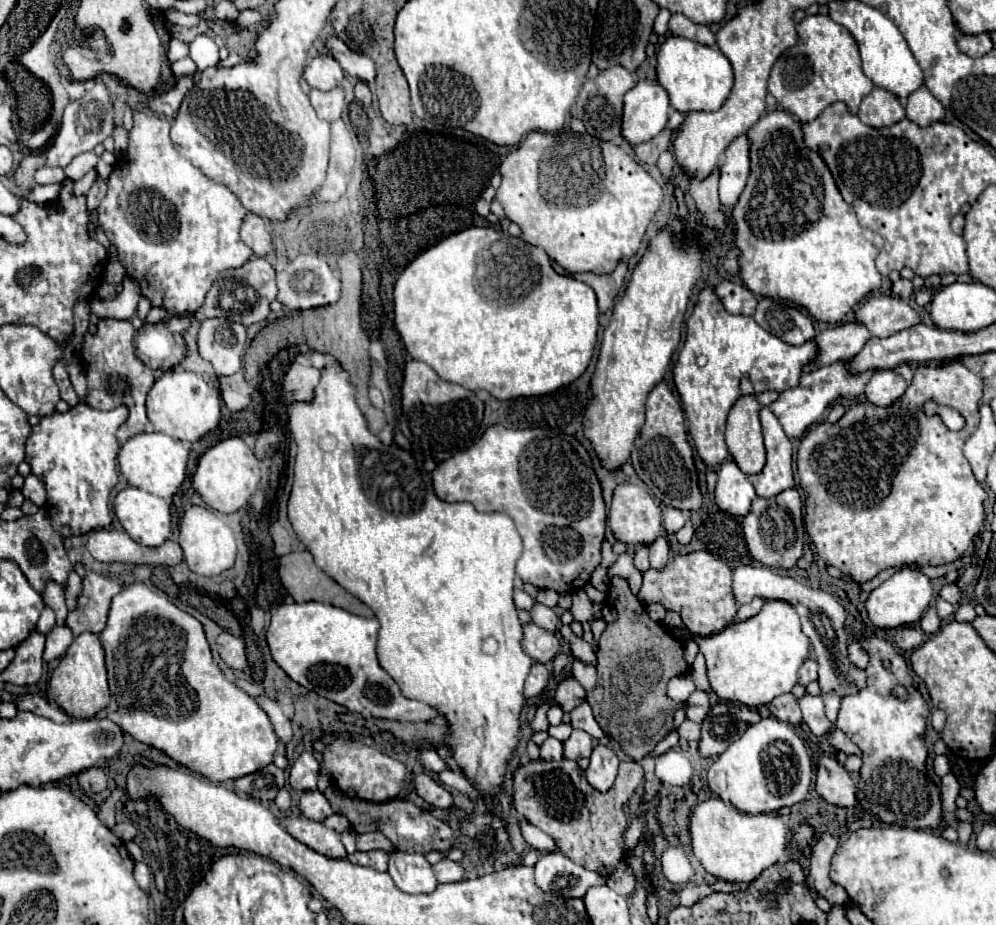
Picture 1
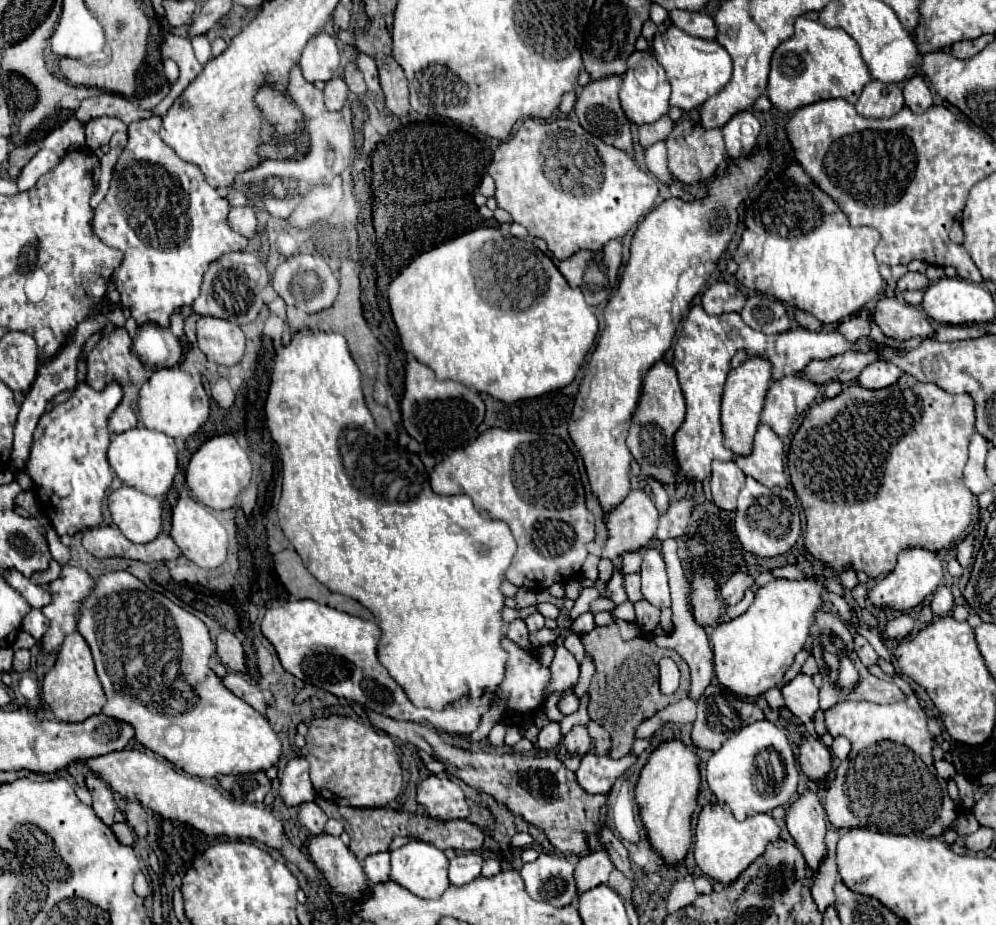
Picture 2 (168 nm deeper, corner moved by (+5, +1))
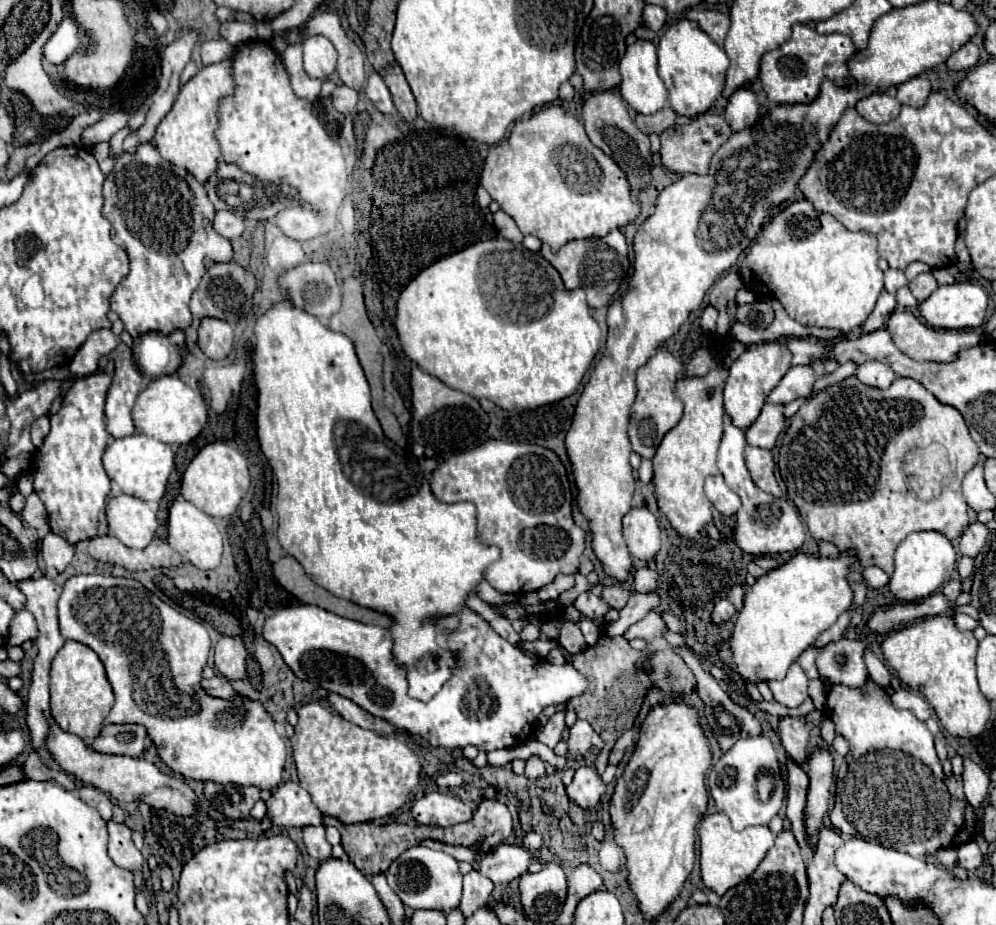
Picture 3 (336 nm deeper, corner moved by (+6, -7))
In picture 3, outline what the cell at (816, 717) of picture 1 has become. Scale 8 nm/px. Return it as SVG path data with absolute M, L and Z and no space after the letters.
M795 662L791 668L789 668L789 672L787 672L787 676L783 678L783 680L775 680L775 682L769 682L769 688L771 688L771 692L773 692L773 698L779 702L779 704L783 704L783 706L787 706L787 708L797 708L797 706L801 706L807 698L809 698L809 694L807 694L807 676L803 674L803 670L801 670L801 666Z

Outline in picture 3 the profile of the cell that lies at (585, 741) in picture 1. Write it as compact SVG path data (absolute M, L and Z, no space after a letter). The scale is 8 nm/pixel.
M577 720L571 726L571 734L569 734L569 754L573 758L581 758L585 752L591 750L591 736L593 736L593 728L589 722L585 720Z

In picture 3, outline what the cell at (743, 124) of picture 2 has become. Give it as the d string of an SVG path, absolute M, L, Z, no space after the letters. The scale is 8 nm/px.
M751 88L737 90L725 106L725 122L729 124L729 128L733 132L741 132L741 130L751 128L755 124L757 116L759 116L757 96Z

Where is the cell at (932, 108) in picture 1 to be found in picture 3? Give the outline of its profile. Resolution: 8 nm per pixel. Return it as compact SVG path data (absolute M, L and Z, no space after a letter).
M917 76L897 86L897 100L913 108L923 108L927 104L929 94L931 94L931 84L927 78Z

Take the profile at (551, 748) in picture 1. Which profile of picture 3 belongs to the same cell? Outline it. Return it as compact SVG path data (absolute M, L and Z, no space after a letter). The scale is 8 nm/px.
M557 712L557 714L553 714L553 716L549 718L549 722L539 730L537 740L543 742L543 744L549 746L549 748L555 748L555 744L561 740L563 728L565 728L565 712Z

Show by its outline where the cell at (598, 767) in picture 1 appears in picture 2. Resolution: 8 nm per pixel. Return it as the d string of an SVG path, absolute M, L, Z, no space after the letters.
M586 754L580 762L580 768L576 772L578 784L588 794L608 794L618 780L618 776L628 770L634 764L634 755L629 754L620 760L612 760L608 756L596 756Z

